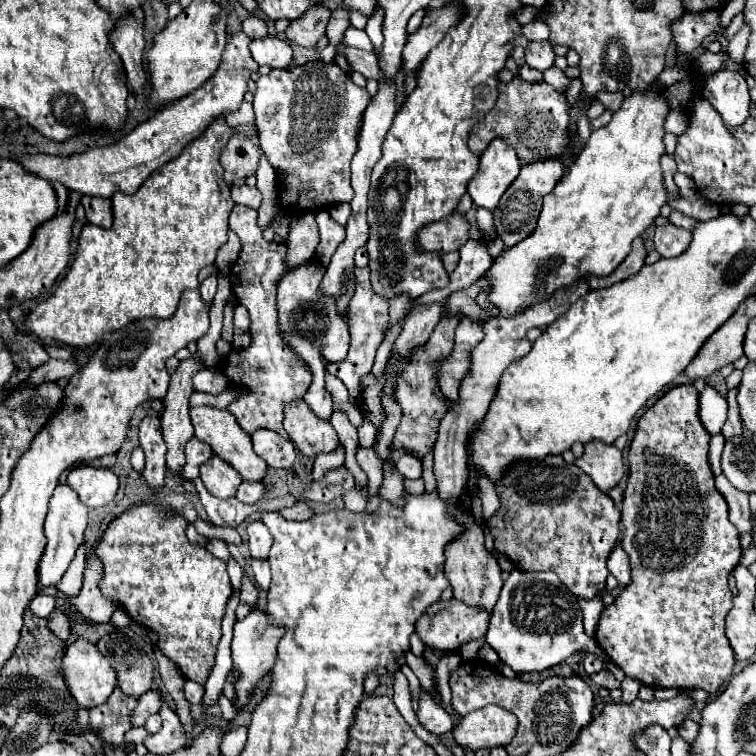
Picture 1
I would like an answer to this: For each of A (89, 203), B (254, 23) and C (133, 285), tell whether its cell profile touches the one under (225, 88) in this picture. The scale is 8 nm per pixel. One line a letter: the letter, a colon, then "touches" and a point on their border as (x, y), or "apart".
A: touches (97, 196)
B: touches (247, 35)
C: touches (167, 161)

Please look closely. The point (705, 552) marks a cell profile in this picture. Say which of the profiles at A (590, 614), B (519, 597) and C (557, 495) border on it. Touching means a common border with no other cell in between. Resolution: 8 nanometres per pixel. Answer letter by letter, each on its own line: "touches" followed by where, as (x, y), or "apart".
A: touches (597, 621)
B: touches (602, 649)
C: touches (620, 524)

